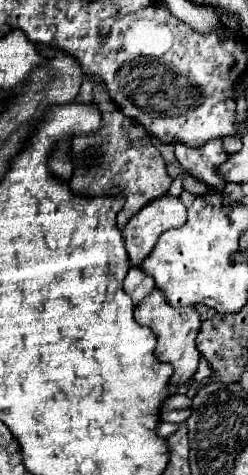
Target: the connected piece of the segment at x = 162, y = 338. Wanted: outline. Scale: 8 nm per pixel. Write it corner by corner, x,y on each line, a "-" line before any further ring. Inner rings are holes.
154,288
154,292
134,308
134,318
138,324
148,326
154,332
156,360
168,362
174,366
174,376
170,378
172,384
188,382
194,376
194,372
198,368
198,360
200,360
200,352
196,348
196,334
200,332
200,316
198,316
196,308
192,306
172,308
168,304
166,296
160,294
158,288

